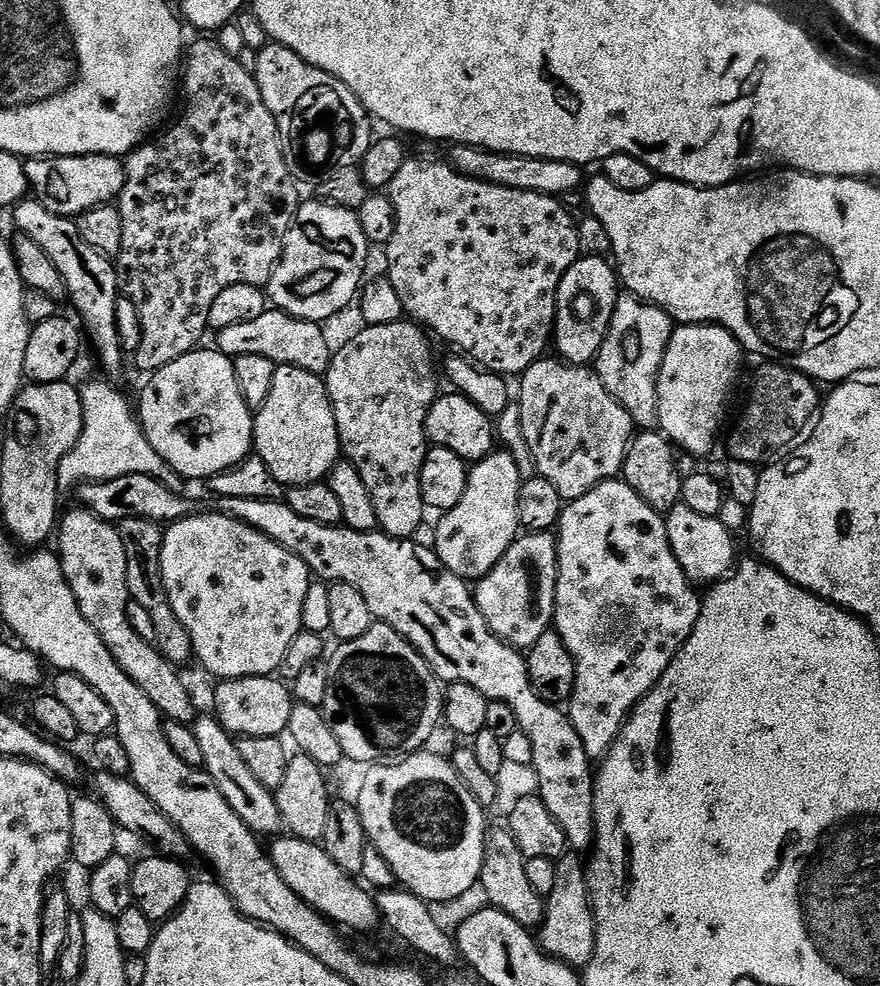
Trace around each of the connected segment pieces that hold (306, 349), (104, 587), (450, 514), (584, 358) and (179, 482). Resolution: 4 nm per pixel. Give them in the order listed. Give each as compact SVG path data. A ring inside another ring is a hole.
M279 310L263 312L254 322L241 322L239 326L226 326L215 333L215 347L230 357L242 354L262 354L278 366L289 364L302 370L310 370L315 376L323 377L332 364L333 345L328 345L328 336L314 320L299 320Z
M76 506L73 512L66 512L63 513L58 524L58 540L60 536L58 555L64 576L68 579L70 590L74 590L74 598L78 602L86 622L90 622L90 626L94 626L94 630L98 630L98 638L102 638L102 642L106 642L106 650L110 650L110 654L114 654L114 662L118 662L118 666L122 666L122 670L126 670L126 678L130 678L130 682L134 682L134 686L138 686L138 690L142 690L142 694L146 694L146 698L150 698L150 702L154 702L154 706L158 706L160 715L164 717L165 721L173 720L179 724L191 725L198 713L191 704L190 694L182 686L182 678L177 665L166 659L156 649L153 641L138 638L138 634L134 634L134 626L130 626L128 617L130 597L126 582L126 546L122 546L119 527L115 523L98 518L83 506Z
M493 451L491 456L485 460L477 460L471 465L468 473L468 485L466 494L462 494L462 502L454 506L450 511L443 513L439 517L440 521L435 521L436 556L445 564L455 576L461 576L466 582L478 582L506 554L509 546L516 541L518 533L521 531L520 519L518 518L518 494L522 483L520 468L516 465L516 460L508 452Z
M581 255L580 259L566 270L556 295L556 330L554 348L569 364L588 366L595 361L604 335L612 321L612 312L618 299L618 273L603 256Z
M92 380L80 388L82 402L82 434L72 447L72 452L62 458L58 466L58 482L61 489L79 489L81 484L101 484L103 480L122 478L130 474L153 476L162 486L184 494L190 488L189 481L177 474L150 446L144 437L137 413L128 405L123 394L104 380Z

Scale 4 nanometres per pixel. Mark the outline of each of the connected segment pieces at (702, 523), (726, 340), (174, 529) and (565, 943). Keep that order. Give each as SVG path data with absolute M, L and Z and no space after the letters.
M679 503L674 506L674 510L666 513L666 523L674 558L678 558L682 570L693 585L711 586L733 571L738 560L736 544L732 541L734 532L719 518L697 514L695 510L690 510L690 506Z
M681 324L673 331L656 383L658 428L681 453L693 458L708 458L713 455L712 447L720 436L720 427L728 412L728 399L740 376L740 352L742 353L742 345L736 341L735 336L718 324Z
M212 510L205 516L189 514L183 520L167 525L162 546L162 578L166 586L166 594L170 598L170 606L174 606L174 614L178 614L182 626L186 626L192 639L192 651L195 659L201 660L199 663L204 671L221 681L241 680L247 676L272 676L279 673L282 662L286 658L286 652L290 650L290 644L294 642L294 638L298 638L298 634L302 630L302 602L306 602L306 590L310 583L310 573L306 562L302 562L302 558L298 558L290 550L278 546L278 542L266 538L258 530L229 516L223 516L218 510Z
M565 854L556 861L556 874L554 890L550 890L544 905L544 922L538 929L538 943L548 955L580 970L592 961L596 952L596 923L588 893L585 861L579 855Z

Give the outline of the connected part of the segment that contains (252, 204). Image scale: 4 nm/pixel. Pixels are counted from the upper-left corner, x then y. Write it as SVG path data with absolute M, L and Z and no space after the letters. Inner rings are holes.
M200 38L193 48L191 45L187 49L186 63L182 68L182 88L184 84L188 101L184 104L180 121L165 136L157 135L149 139L133 152L129 152L124 160L124 188L118 197L118 207L122 214L122 250L114 257L114 263L120 295L130 298L130 302L134 302L134 310L138 310L142 338L134 360L144 374L154 373L162 366L170 366L170 362L182 358L199 345L196 343L203 338L204 332L209 331L210 306L214 306L214 298L218 298L222 290L239 284L267 285L272 271L280 262L280 255L284 252L284 239L302 203L299 192L301 189L284 161L284 147L280 144L280 131L276 120L262 102L262 90L258 90L255 75L249 69L247 72L240 63L237 57L226 54L226 50L222 50L222 46L215 39Z

